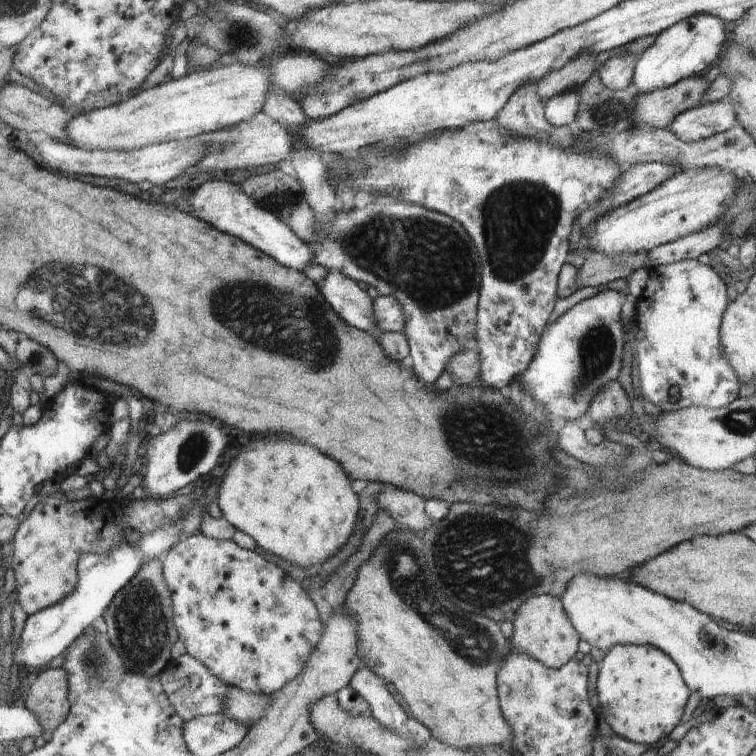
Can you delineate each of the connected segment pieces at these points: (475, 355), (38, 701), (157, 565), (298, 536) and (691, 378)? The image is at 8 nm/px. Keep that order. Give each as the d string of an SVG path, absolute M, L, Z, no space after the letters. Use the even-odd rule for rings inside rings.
M472 345L452 358L448 372L451 373L456 386L471 386L478 382L481 368L481 352L478 346Z
M64 667L48 668L32 680L23 705L38 715L44 730L58 730L71 714L71 680Z
M154 557L143 562L138 574L115 596L110 604L112 608L108 606L108 612L104 614L106 633L128 671L156 677L168 666L170 648L176 642L175 624L172 624L172 601L172 592L163 576L162 558Z
M260 438L258 442L250 442L248 446L244 446L238 455L232 459L226 459L219 471L219 481L217 486L217 501L221 508L223 517L239 531L248 533L256 542L260 548L264 548L266 552L272 552L276 556L280 556L284 560L291 562L297 567L312 567L316 563L322 563L324 560L334 556L336 552L340 551L348 542L348 539L355 532L356 519L358 518L358 511L360 510L360 503L358 500L358 494L352 491L351 477L346 473L346 470L336 462L332 460L330 456L322 454L320 450L308 446L308 444L302 444L302 442L290 442L286 438Z
M686 259L669 265L658 265L651 268L647 285L645 286L640 300L632 301L629 313L636 311L637 316L635 316L635 319L638 325L638 331L636 332L635 342L632 343L632 349L634 351L636 350L638 353L636 358L638 358L640 390L642 391L642 396L656 404L660 410L664 412L674 412L692 405L719 409L720 407L726 407L727 404L734 402L736 398L738 398L738 392L740 392L739 375L735 372L735 369L732 368L730 361L727 359L726 352L723 349L722 336L720 334L723 316L726 314L726 306L728 306L728 296L726 296L726 292L728 292L728 290L726 290L726 286L724 286L724 281L711 265L700 263L698 259Z

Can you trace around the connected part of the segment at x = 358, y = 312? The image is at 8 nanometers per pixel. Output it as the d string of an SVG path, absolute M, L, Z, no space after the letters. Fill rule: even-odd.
M330 270L318 284L319 291L334 311L349 325L378 336L373 300L358 283L343 273Z

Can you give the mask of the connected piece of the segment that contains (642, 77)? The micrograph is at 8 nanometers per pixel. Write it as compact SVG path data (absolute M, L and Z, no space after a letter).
M703 14L681 20L662 31L654 43L638 56L630 86L634 87L638 94L646 95L679 83L682 78L700 74L704 68L716 62L716 58L722 52L724 40L726 30L719 17Z

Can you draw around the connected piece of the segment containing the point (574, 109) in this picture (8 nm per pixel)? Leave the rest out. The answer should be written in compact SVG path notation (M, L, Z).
M566 91L553 96L545 103L546 120L555 127L573 127L579 111L579 91Z

